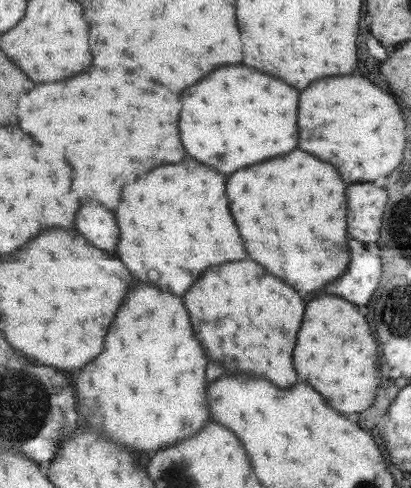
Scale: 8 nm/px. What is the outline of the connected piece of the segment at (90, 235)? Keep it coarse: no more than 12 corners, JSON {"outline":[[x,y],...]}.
{"outline":[[82,204],[76,230],[113,255],[118,242],[114,216]]}

